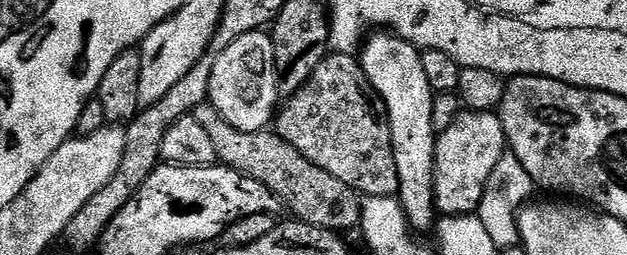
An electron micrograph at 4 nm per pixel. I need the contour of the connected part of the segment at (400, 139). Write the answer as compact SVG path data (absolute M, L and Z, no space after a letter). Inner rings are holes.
M372 33L363 40L358 58L370 85L388 110L394 165L398 165L398 196L413 232L433 230L438 219L434 201L434 153L438 132L430 125L434 93L422 70L421 48L391 33Z

